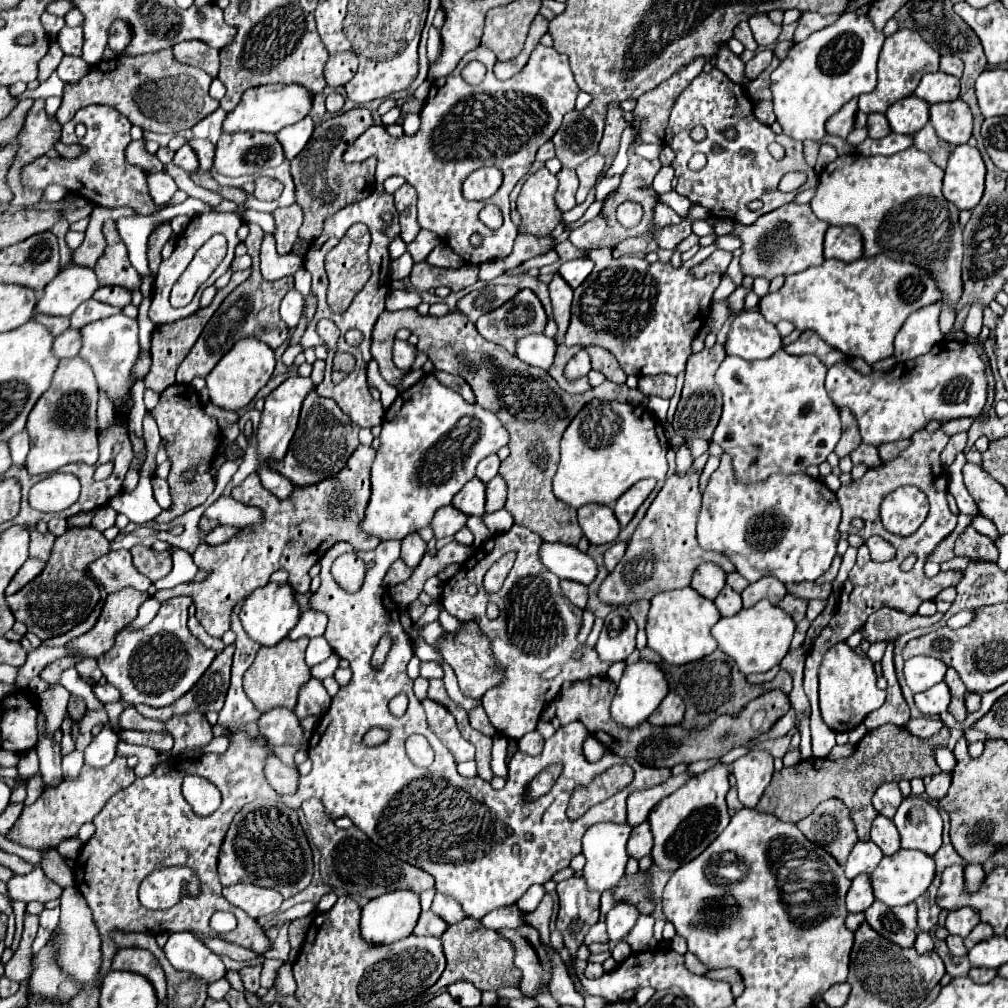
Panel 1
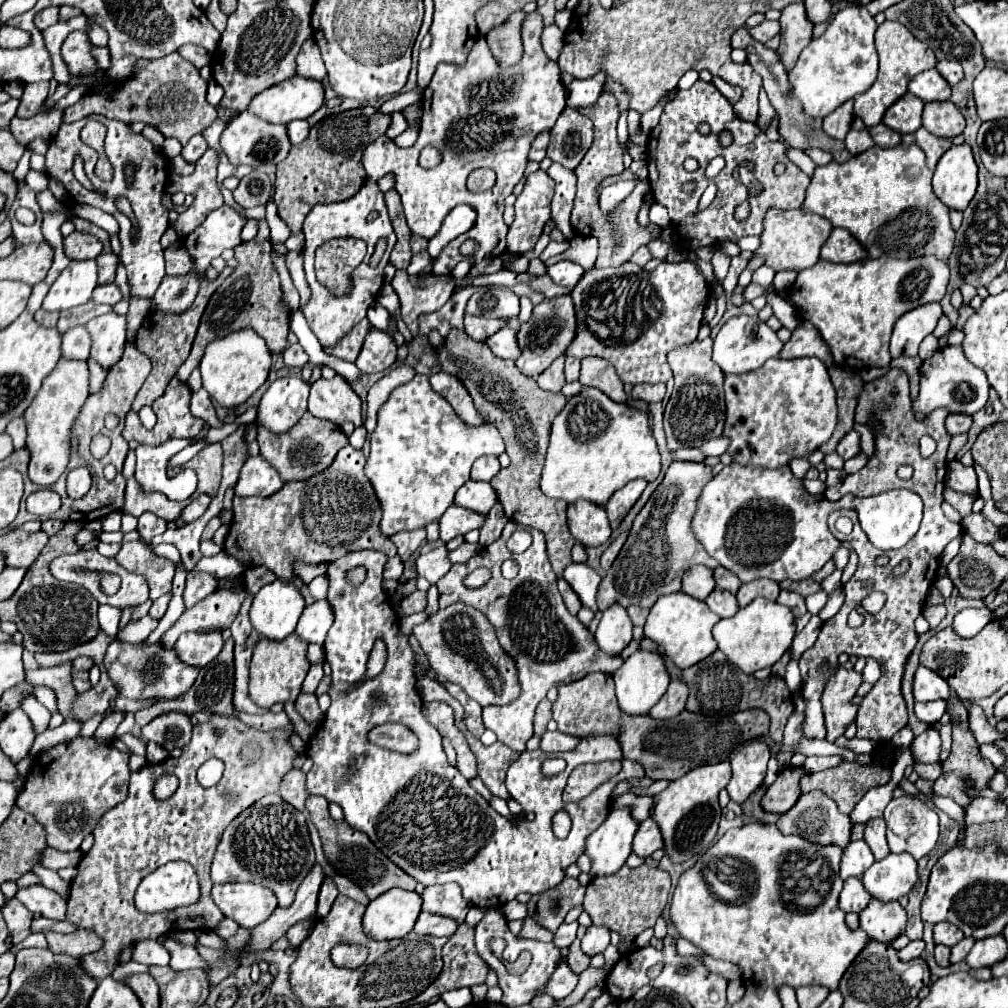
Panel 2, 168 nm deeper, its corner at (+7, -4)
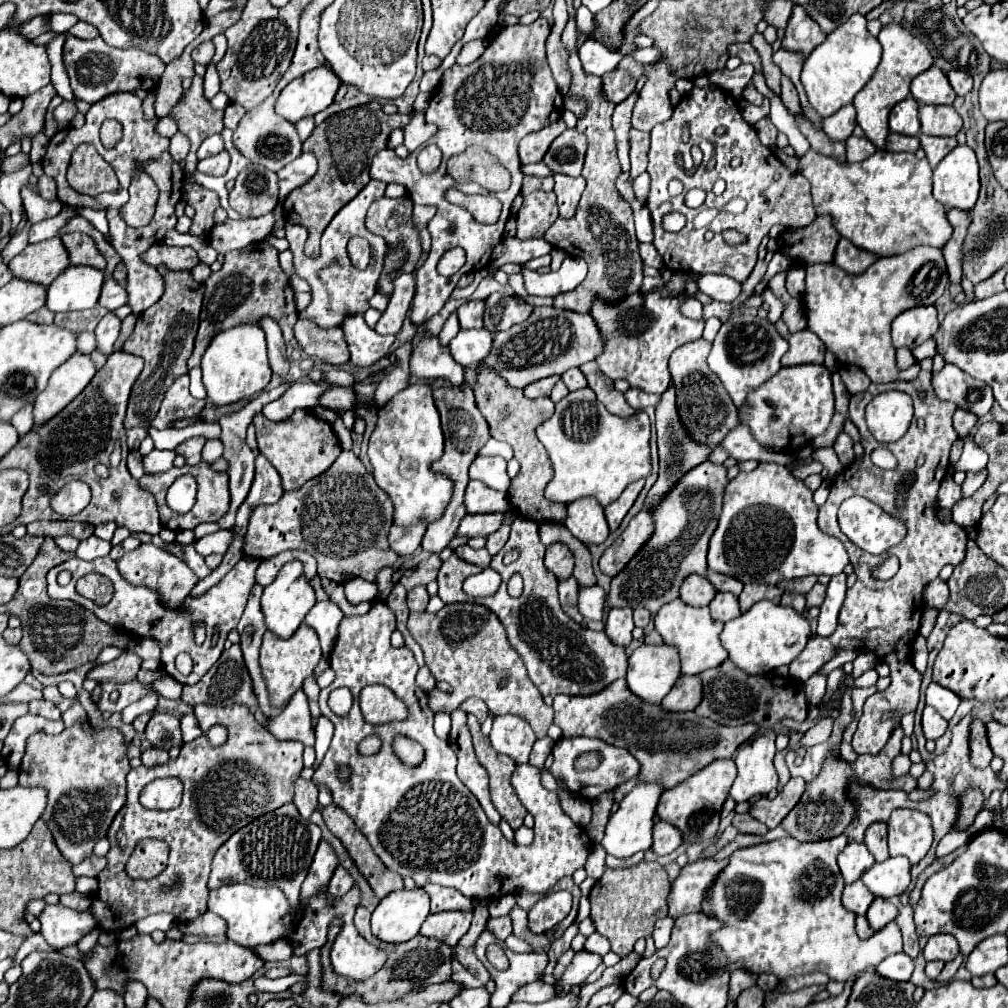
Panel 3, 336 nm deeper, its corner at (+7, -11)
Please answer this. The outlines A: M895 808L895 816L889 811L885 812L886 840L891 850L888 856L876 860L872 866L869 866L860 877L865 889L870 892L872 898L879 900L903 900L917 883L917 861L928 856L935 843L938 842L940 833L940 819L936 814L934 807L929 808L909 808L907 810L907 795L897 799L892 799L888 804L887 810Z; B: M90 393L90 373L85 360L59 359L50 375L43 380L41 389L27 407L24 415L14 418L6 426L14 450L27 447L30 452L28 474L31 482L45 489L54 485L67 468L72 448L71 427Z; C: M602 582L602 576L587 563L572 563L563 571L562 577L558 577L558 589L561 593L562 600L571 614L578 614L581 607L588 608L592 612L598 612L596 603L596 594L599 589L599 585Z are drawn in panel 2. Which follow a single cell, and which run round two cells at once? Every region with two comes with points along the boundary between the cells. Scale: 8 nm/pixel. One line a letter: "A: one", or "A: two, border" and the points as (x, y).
A: two, border (891, 853), (907, 852), (916, 861)
B: two, border (24, 415), (25, 431), (26, 446)
C: two, border (562, 576), (573, 591), (582, 605)

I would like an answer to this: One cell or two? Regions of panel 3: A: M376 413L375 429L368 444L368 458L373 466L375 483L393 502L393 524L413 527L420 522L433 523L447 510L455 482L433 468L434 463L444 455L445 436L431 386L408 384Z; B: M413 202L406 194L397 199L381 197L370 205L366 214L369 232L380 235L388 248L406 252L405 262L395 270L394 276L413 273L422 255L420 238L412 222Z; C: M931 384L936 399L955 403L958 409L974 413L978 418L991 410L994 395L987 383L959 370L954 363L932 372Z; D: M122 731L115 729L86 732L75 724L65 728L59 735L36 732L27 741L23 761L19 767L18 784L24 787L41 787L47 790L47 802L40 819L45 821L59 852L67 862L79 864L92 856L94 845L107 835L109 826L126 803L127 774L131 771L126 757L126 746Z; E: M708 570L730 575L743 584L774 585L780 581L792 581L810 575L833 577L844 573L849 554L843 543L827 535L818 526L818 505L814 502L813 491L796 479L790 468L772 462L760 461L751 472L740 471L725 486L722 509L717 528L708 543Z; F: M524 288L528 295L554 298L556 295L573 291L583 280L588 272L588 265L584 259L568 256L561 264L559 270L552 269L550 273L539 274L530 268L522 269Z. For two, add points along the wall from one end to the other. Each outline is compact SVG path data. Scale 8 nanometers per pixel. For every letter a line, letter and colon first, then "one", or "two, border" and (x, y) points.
A: one
B: one
C: one
D: one
E: one
F: one

